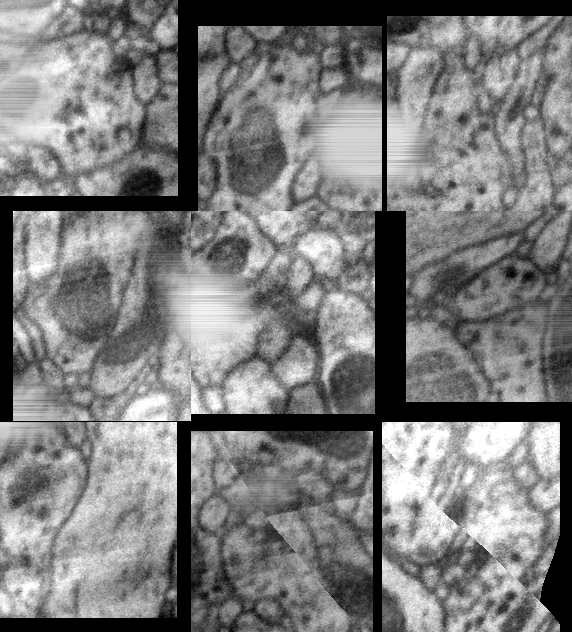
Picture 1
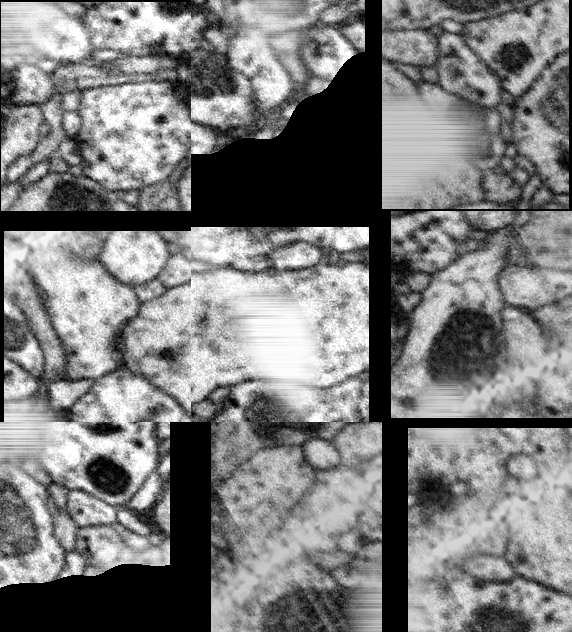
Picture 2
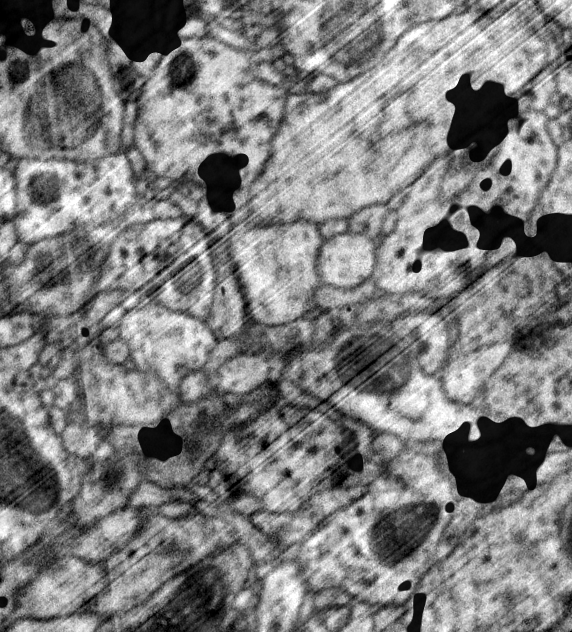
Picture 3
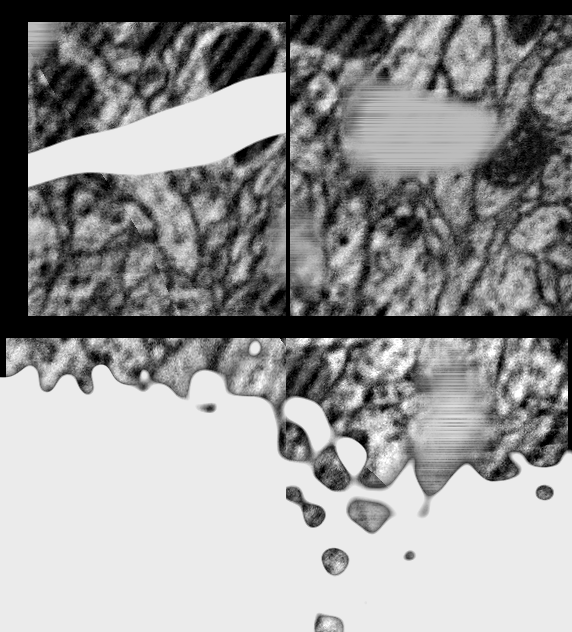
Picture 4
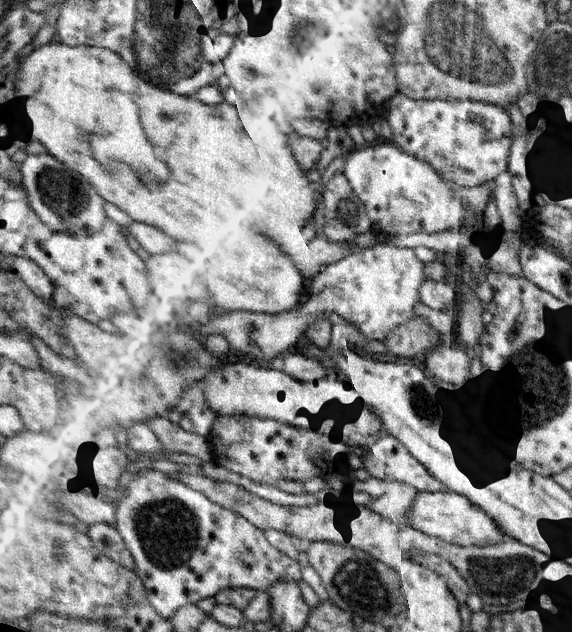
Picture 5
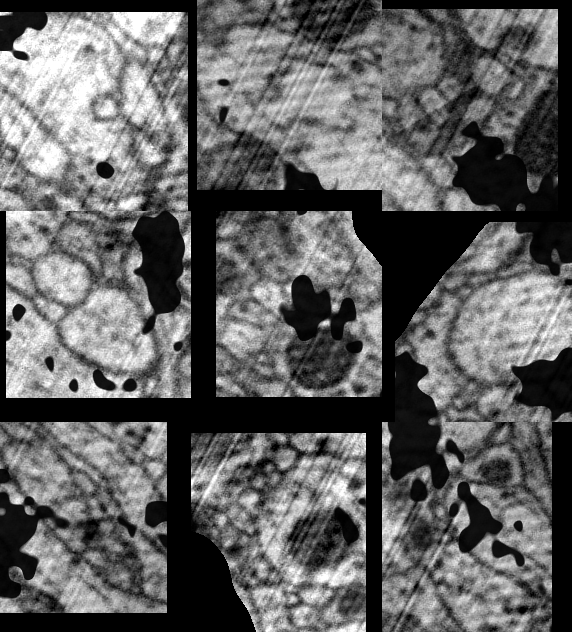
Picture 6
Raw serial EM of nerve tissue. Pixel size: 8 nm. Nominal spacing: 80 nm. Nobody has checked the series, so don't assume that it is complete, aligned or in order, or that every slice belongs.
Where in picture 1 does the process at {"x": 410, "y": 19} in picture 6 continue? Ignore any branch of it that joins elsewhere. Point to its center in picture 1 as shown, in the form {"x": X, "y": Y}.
{"x": 278, "y": 211}

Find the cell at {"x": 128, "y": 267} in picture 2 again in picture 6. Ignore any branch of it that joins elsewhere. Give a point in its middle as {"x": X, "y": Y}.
{"x": 66, "y": 279}

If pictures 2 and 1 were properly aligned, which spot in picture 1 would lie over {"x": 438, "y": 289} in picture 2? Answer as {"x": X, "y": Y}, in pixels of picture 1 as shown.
{"x": 430, "y": 609}

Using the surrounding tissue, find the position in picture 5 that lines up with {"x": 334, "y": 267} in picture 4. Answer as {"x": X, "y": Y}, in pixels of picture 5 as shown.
{"x": 300, "y": 389}

